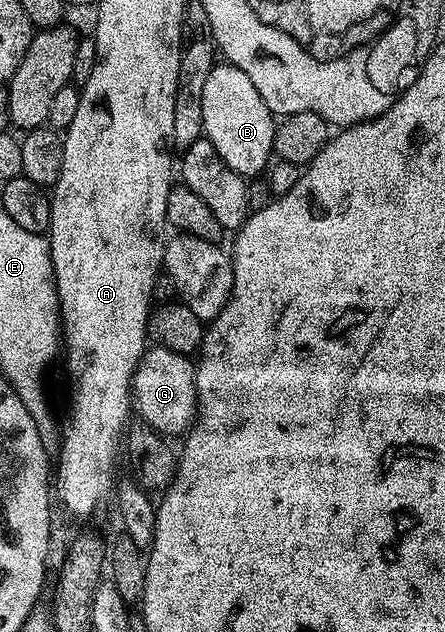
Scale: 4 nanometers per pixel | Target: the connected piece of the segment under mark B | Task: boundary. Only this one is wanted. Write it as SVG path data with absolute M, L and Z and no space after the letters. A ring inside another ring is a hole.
M217 63L205 79L205 92L201 95L203 137L217 147L217 155L244 179L252 179L270 166L275 151L276 114L261 99L249 75L230 63Z

